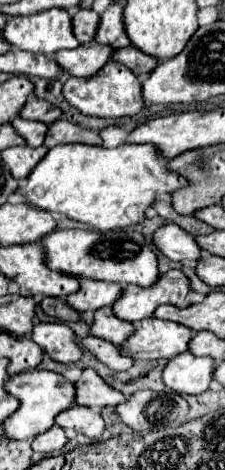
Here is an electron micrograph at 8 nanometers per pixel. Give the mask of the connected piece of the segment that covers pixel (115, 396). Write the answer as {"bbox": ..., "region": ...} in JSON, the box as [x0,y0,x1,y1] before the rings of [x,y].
{"bbox":[75,368,125,410],"region":[[[85,368],[75,382],[75,402],[79,406],[87,406],[93,410],[101,410],[103,406],[117,406],[125,400],[125,396],[111,386],[107,386],[99,374],[91,368]]]}

